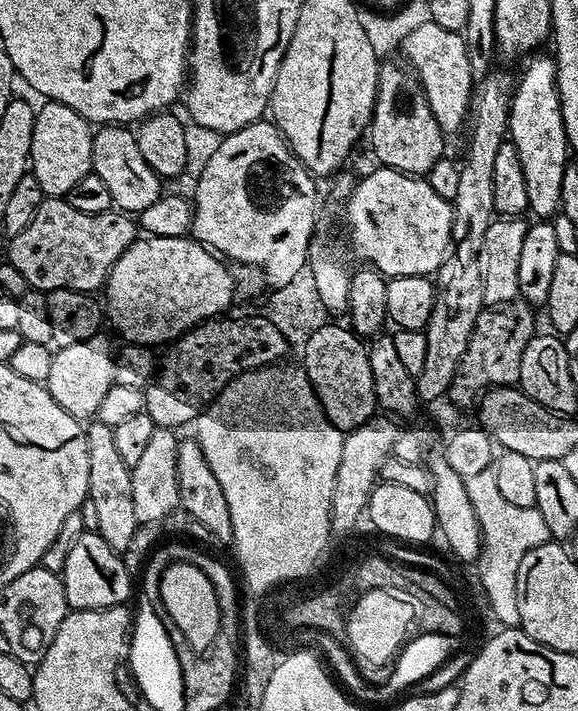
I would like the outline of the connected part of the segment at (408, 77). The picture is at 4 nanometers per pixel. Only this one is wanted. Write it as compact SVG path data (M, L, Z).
M384 62L380 66L380 77L376 87L376 105L372 111L370 125L372 152L380 159L377 161L385 168L407 172L410 176L423 177L445 155L444 140L446 140L446 136L441 132L440 124L437 122L435 114L430 110L424 87L420 85L419 79L403 63L401 64Z

